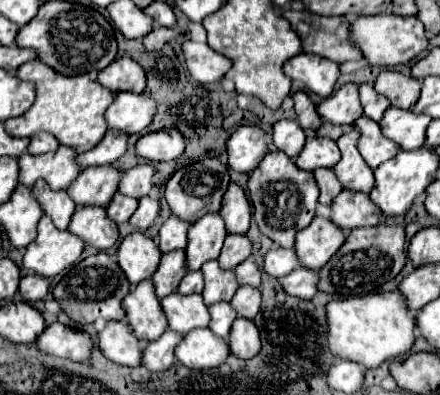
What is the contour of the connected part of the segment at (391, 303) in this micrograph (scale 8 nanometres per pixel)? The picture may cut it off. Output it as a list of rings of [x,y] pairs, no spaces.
[[[400,291],[358,295],[326,305],[326,341],[332,355],[338,359],[354,361],[364,367],[378,367],[380,363],[404,355],[414,345],[414,315],[408,315],[408,307]]]

